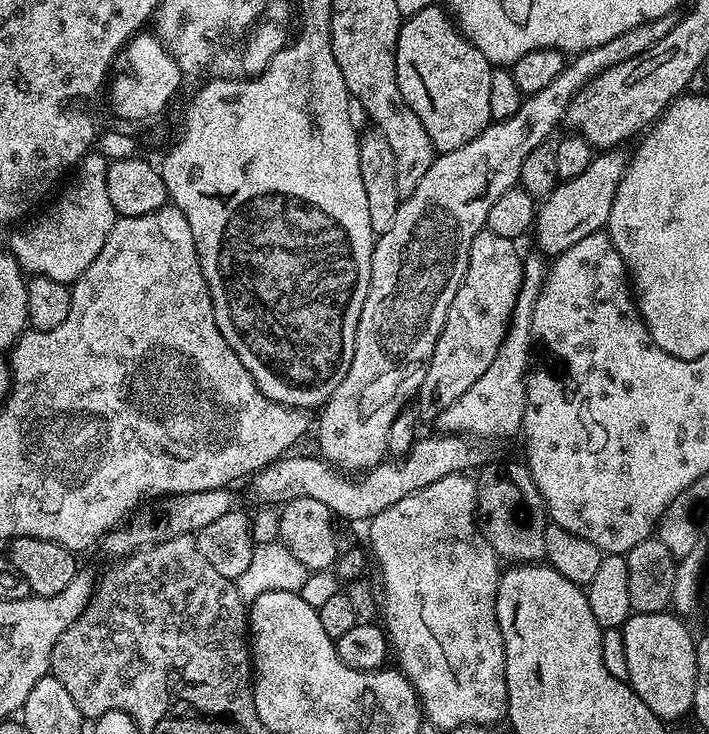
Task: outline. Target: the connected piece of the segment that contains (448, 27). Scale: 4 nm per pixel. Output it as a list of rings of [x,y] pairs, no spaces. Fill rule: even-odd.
[[[443,7],[418,10],[400,25],[396,47],[396,81],[402,98],[426,126],[437,153],[466,146],[493,123],[490,114],[490,74],[494,65],[460,31]]]

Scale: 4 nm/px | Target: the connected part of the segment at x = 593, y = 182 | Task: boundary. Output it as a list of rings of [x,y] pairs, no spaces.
[[[624,150],[601,151],[593,155],[590,166],[586,166],[585,172],[578,174],[578,178],[561,180],[545,200],[539,201],[534,233],[541,253],[550,258],[561,256],[570,250],[570,246],[582,242],[582,238],[590,238],[590,234],[601,231],[607,225],[610,206],[614,206],[614,194],[618,194],[629,159],[629,153],[624,153]]]

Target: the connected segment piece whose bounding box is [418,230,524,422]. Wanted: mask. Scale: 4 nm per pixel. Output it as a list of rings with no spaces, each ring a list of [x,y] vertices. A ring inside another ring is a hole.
[[[487,230],[479,232],[474,242],[470,242],[462,286],[458,286],[458,294],[454,294],[454,302],[450,302],[442,334],[434,346],[426,378],[422,378],[418,393],[419,415],[423,419],[425,416],[428,422],[435,421],[446,406],[454,406],[454,402],[458,402],[458,398],[462,398],[462,394],[486,374],[490,362],[494,362],[512,323],[512,311],[522,286],[524,262],[522,252],[516,247],[517,241]]]

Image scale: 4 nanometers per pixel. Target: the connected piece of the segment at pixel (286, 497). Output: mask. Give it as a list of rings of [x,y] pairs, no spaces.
[[[471,434],[435,435],[428,436],[425,440],[424,437],[417,439],[416,445],[405,456],[375,464],[367,472],[357,476],[333,468],[327,460],[316,454],[288,454],[276,463],[261,468],[251,477],[252,492],[264,506],[283,506],[294,499],[314,499],[324,502],[333,517],[340,519],[341,516],[344,520],[367,522],[382,514],[382,510],[394,506],[394,502],[402,502],[402,498],[430,486],[430,482],[438,482],[438,478],[468,474],[489,463],[491,456],[488,455],[491,454],[492,448],[487,439]]]

